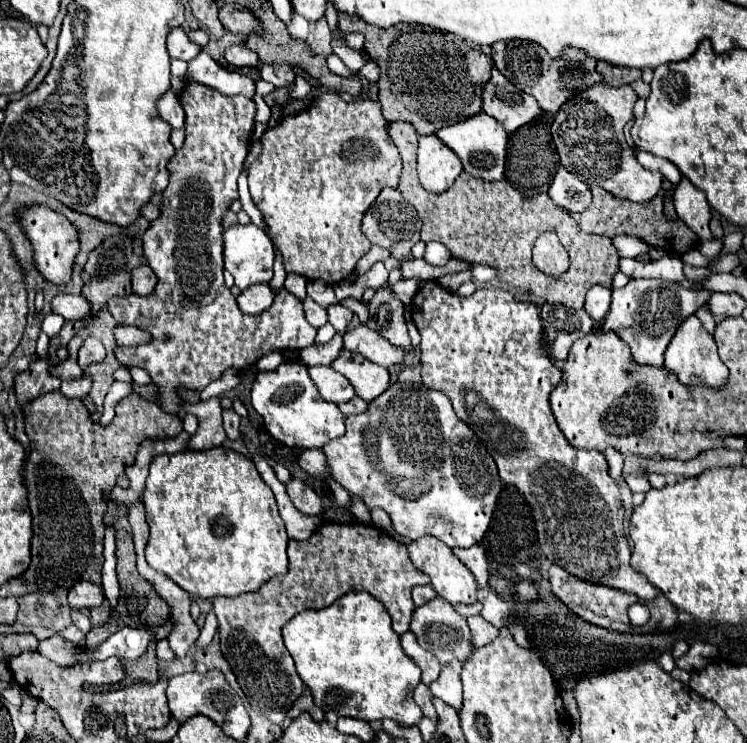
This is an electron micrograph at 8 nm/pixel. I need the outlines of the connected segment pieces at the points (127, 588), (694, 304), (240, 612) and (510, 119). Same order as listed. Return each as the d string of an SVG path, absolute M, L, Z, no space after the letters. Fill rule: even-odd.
M118 529L116 533L116 557L118 557L118 581L120 581L120 599L118 599L118 607L112 611L112 615L108 617L108 621L104 625L94 627L86 637L88 637L88 647L96 649L106 637L110 637L116 629L124 627L124 623L128 621L130 625L138 625L142 617L144 619L152 619L150 625L156 623L164 623L166 615L168 615L168 603L156 593L156 589L152 587L152 583L148 583L144 577L140 577L140 573L136 571L136 553L134 553L134 543L132 543L132 535L124 529Z
M630 279L626 287L612 289L612 307L604 317L602 331L614 331L628 347L638 365L664 365L664 351L678 327L710 299L712 289L686 289L680 283L662 279ZM622 327L628 331L624 333Z
M362 523L322 525L308 541L288 541L286 575L276 575L256 593L214 599L214 611L220 621L218 633L222 653L238 677L250 707L272 723L282 725L288 709L304 691L304 683L292 665L290 653L284 649L280 633L296 613L306 609L324 609L350 591L368 591L386 605L394 631L402 635L408 631L408 617L414 603L424 605L424 601L430 601L436 595L436 591L426 583L428 577L412 565L406 545L378 527Z
M498 69L492 71L492 81L484 89L484 113L504 125L508 133L538 119L544 109L538 101L512 85Z

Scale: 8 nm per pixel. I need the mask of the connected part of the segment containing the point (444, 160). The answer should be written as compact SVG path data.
M436 135L420 137L416 169L422 187L430 193L444 193L462 173L460 159Z

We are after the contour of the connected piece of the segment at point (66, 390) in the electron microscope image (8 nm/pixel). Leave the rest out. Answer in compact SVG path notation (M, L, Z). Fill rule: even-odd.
M82 375L80 379L72 379L72 381L66 381L62 383L60 391L66 395L66 397L84 397L92 387L92 377L90 375Z

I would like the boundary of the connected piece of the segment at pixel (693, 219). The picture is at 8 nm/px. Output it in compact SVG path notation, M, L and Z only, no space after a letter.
M686 177L674 187L674 209L678 217L700 237L712 239L712 233L708 229L710 223L710 205L706 201L706 195L702 189L694 187Z

